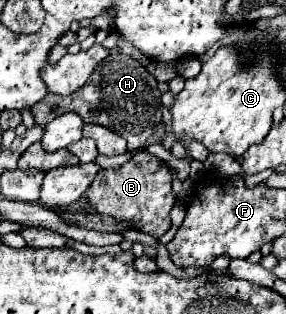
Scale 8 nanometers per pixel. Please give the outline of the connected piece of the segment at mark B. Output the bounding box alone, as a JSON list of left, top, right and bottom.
[86,151,176,239]

